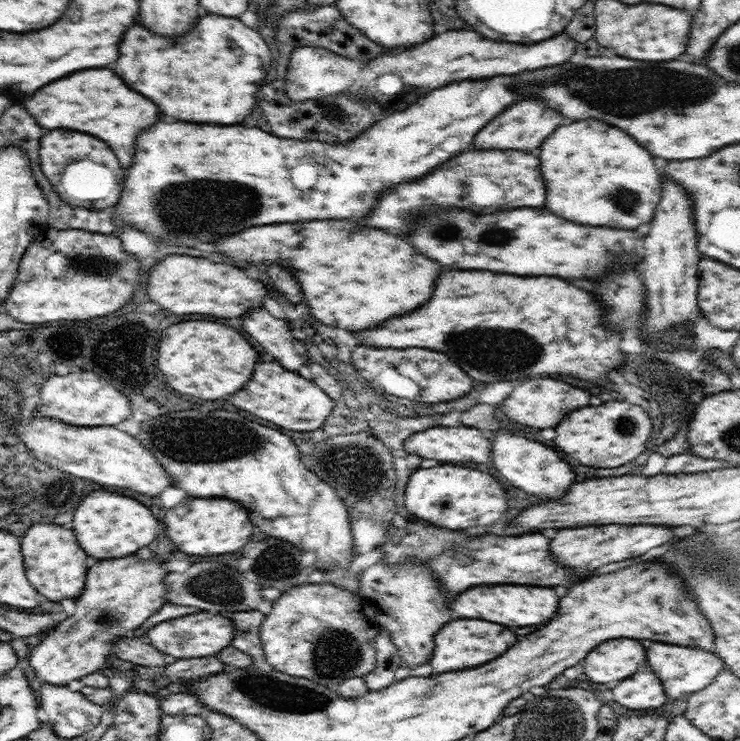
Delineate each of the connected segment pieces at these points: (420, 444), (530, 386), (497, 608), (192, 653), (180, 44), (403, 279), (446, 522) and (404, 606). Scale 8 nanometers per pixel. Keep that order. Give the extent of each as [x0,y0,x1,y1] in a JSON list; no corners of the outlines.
[[406,426,492,462],[502,378,590,428],[452,584,558,626],[146,611,234,658],[116,17,270,124],[214,220,440,333],[406,466,506,528],[358,560,452,670]]

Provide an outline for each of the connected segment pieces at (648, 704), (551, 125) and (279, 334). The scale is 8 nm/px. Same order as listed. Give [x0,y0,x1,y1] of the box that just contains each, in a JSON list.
[[613,668,670,711],[474,100,562,152],[242,306,310,373]]

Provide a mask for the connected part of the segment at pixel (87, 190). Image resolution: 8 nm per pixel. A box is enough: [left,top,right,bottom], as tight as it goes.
[38,128,127,211]

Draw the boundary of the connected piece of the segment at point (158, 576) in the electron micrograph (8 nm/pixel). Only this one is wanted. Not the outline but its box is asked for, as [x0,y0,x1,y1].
[30,556,168,686]

